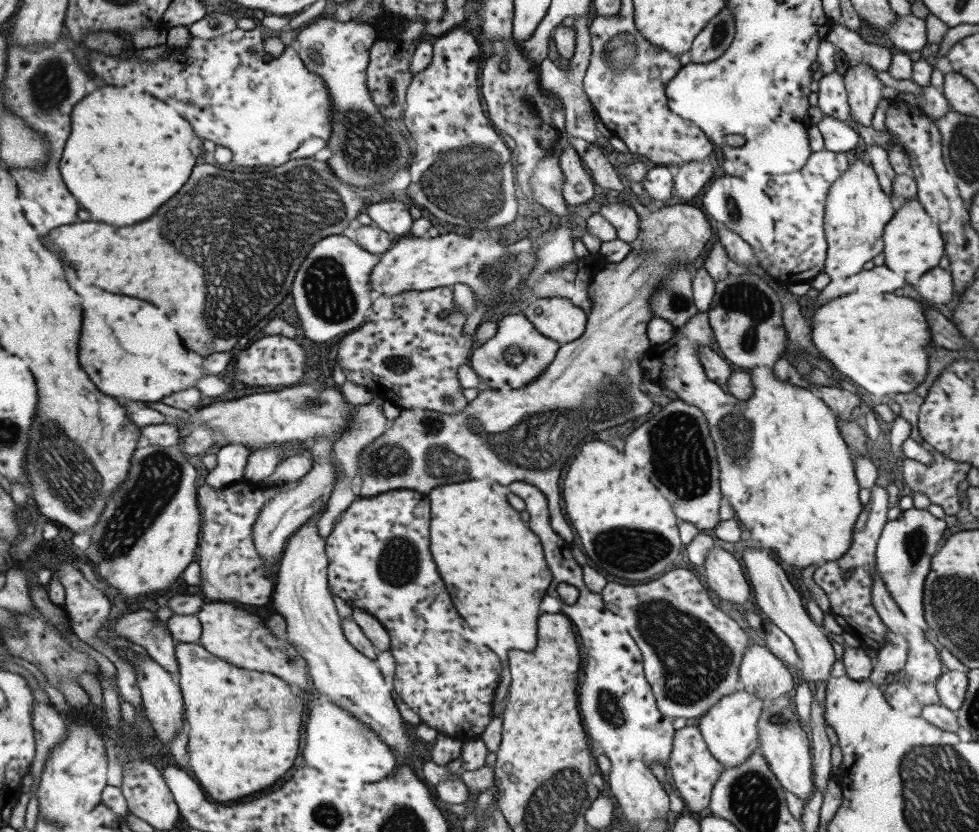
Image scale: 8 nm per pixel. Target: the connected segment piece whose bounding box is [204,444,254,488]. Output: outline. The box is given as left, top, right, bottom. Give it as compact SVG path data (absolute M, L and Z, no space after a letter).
M228 444L219 448L217 452L217 465L213 470L209 470L205 484L212 488L220 488L241 480L248 456L254 449L242 444Z

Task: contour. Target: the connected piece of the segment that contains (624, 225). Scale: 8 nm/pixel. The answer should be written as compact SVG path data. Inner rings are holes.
M614 202L603 206L600 213L606 220L612 222L618 231L618 237L625 243L634 242L640 233L640 217L626 202Z

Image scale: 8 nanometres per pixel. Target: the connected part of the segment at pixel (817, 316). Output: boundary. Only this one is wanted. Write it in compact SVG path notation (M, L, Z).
M846 294L840 298L832 298L822 306L812 308L812 342L818 350L818 354L826 358L828 366L853 382L858 388L867 392L876 400L896 393L913 391L922 382L926 370L928 370L928 344L930 340L930 328L922 314L922 305L904 296L894 294L880 294L880 296L868 296L868 294Z

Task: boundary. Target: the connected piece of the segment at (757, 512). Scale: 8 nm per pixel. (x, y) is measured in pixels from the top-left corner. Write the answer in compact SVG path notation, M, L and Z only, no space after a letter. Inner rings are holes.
M699 311L685 324L684 328L676 330L675 335L670 341L650 346L641 358L641 367L643 368L644 374L647 375L652 382L658 384L660 388L666 387L673 390L678 395L678 399L686 402L686 404L697 406L705 413L709 431L711 432L711 438L714 441L717 452L721 493L726 502L734 508L735 516L739 518L738 522L743 528L748 529L752 539L757 540L759 544L764 546L778 562L782 560L782 562L788 562L788 564L792 564L792 566L798 566L800 568L810 566L810 564L816 564L816 566L819 567L825 562L838 560L848 548L850 548L853 526L855 525L858 515L861 513L862 503L860 503L860 498L858 497L858 492L861 488L854 474L855 461L850 447L844 442L844 438L841 436L841 430L839 429L835 411L833 411L821 398L818 398L818 395L814 394L813 390L780 381L774 375L773 367L767 366L757 368L750 374L751 378L753 378L754 387L754 392L751 394L750 398L746 400L734 398L731 394L727 393L722 385L712 382L706 376L701 358L698 358L697 350L702 345L709 346L709 344L714 344L714 342L714 333L708 322L707 312Z

